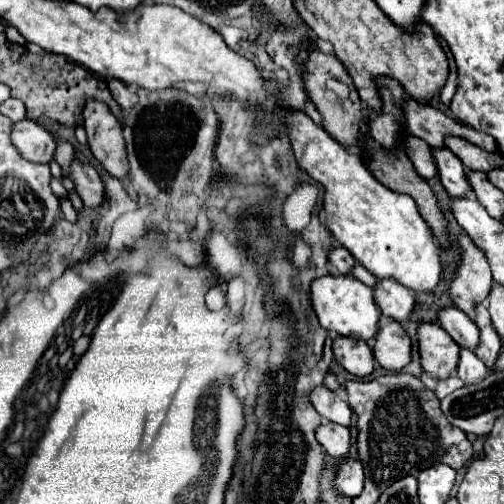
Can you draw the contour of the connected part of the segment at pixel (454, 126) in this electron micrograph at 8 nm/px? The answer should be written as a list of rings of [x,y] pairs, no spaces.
[[[407,97],[407,105],[403,111],[405,111],[405,121],[407,121],[407,133],[427,141],[433,149],[445,147],[445,143],[443,143],[445,137],[457,135],[465,141],[471,141],[473,145],[483,147],[485,151],[497,151],[497,143],[491,135],[475,131],[465,123],[453,121],[431,105],[423,105],[423,103],[417,103],[415,99]]]

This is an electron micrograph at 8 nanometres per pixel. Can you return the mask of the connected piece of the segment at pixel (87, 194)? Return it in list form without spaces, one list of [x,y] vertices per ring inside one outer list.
[[[75,157],[75,161],[69,165],[69,179],[75,183],[75,189],[87,207],[101,205],[105,199],[105,189],[97,171],[89,163],[77,161]]]

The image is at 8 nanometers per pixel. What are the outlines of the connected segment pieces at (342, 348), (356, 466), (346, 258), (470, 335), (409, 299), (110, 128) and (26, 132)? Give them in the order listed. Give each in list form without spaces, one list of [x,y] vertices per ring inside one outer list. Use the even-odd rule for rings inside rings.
[[[337,337],[333,341],[333,353],[335,359],[357,377],[367,377],[373,373],[373,351],[363,339],[351,339],[351,337]]]
[[[345,457],[343,461],[339,461],[339,471],[337,471],[337,479],[335,479],[335,489],[349,495],[349,497],[357,497],[359,491],[363,489],[363,467],[359,461],[353,461],[349,457]]]
[[[337,245],[337,247],[331,251],[329,261],[339,269],[341,275],[351,275],[351,269],[353,269],[353,265],[355,265],[353,255],[351,255],[347,249],[343,249],[341,245]]]
[[[457,307],[439,311],[441,327],[465,349],[475,351],[479,345],[479,327]]]
[[[379,281],[375,287],[375,299],[385,317],[405,323],[413,311],[415,295],[411,289],[399,285],[397,281]]]
[[[87,99],[83,107],[83,127],[91,153],[111,175],[123,179],[127,175],[127,151],[123,149],[123,127],[117,117],[105,103]]]
[[[29,119],[11,125],[11,143],[29,161],[49,163],[53,159],[55,149],[53,135]]]

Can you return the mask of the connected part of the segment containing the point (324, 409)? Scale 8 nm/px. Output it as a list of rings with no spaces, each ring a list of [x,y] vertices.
[[[344,386],[336,391],[329,391],[327,387],[319,387],[315,389],[315,393],[311,393],[311,403],[315,405],[317,413],[321,413],[325,419],[343,427],[351,425],[351,407],[347,399]]]

